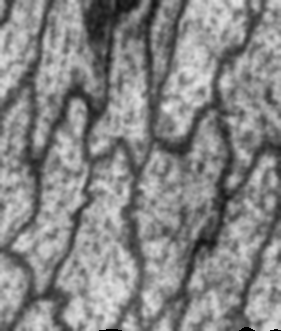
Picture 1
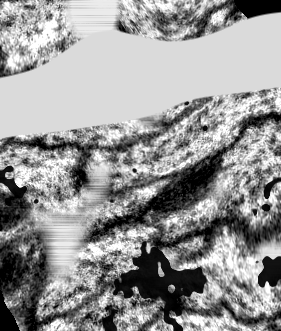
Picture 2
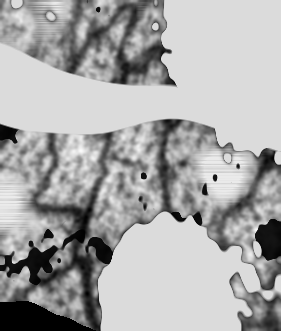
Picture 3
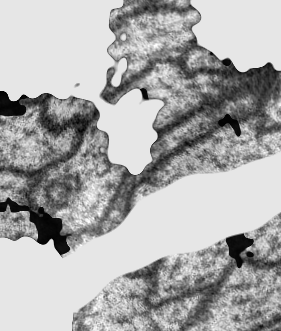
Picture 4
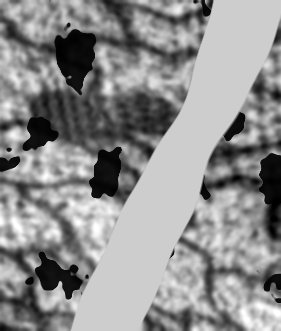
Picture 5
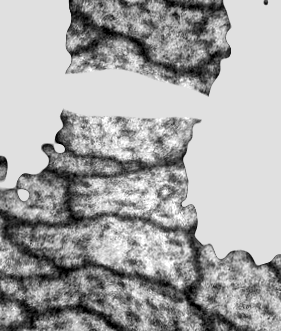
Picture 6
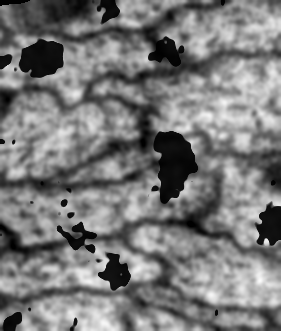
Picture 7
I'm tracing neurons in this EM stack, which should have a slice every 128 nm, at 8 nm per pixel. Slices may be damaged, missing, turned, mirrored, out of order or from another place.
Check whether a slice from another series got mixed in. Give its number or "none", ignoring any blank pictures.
none

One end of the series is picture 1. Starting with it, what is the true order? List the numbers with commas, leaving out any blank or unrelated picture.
1, 3, 6, 4, 7, 2, 5

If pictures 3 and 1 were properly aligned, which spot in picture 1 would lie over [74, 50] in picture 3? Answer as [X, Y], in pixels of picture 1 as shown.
[42, 104]

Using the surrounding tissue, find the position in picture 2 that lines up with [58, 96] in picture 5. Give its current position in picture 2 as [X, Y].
[219, 186]

